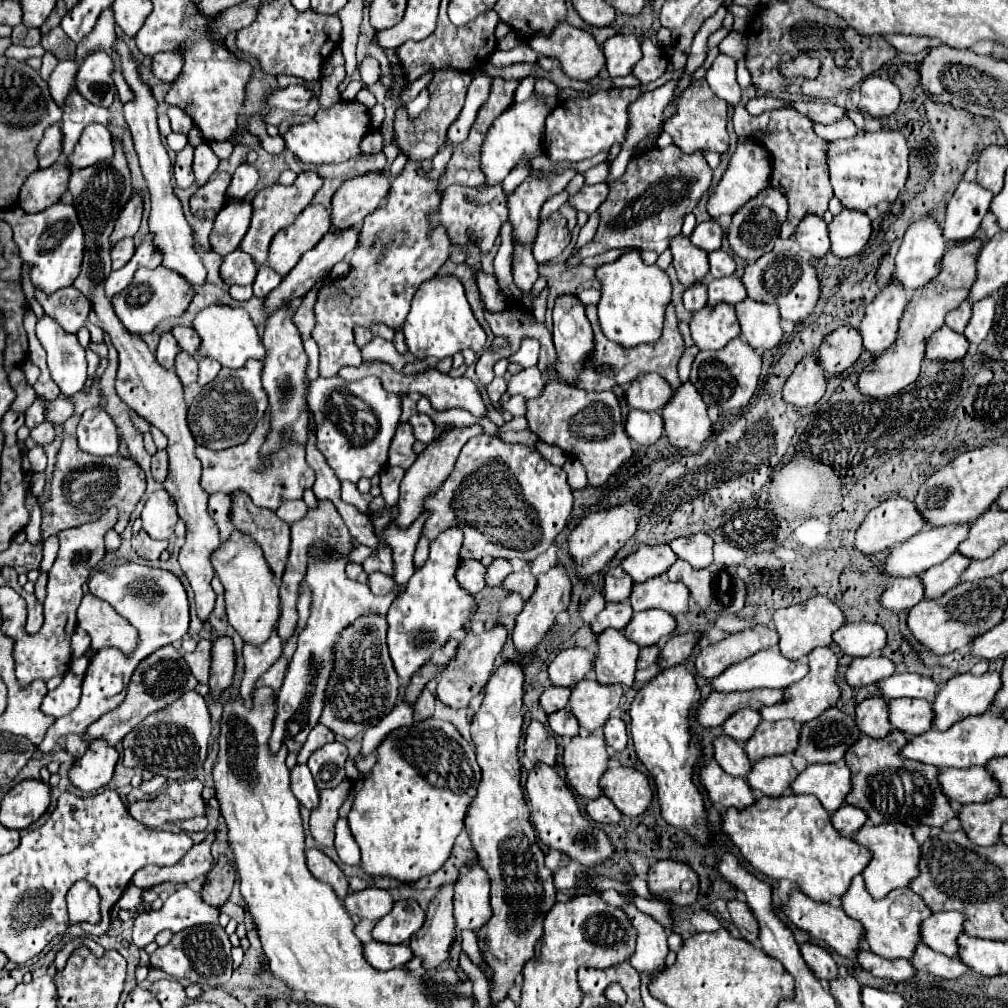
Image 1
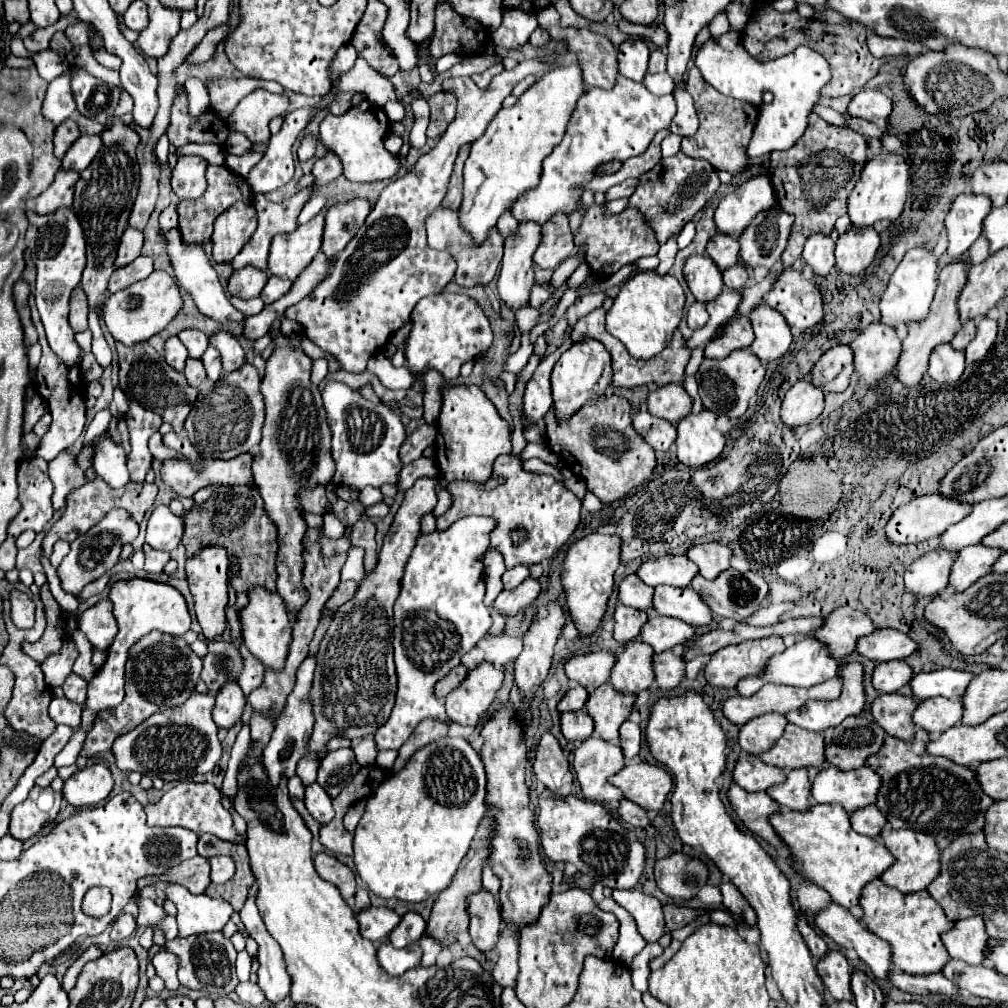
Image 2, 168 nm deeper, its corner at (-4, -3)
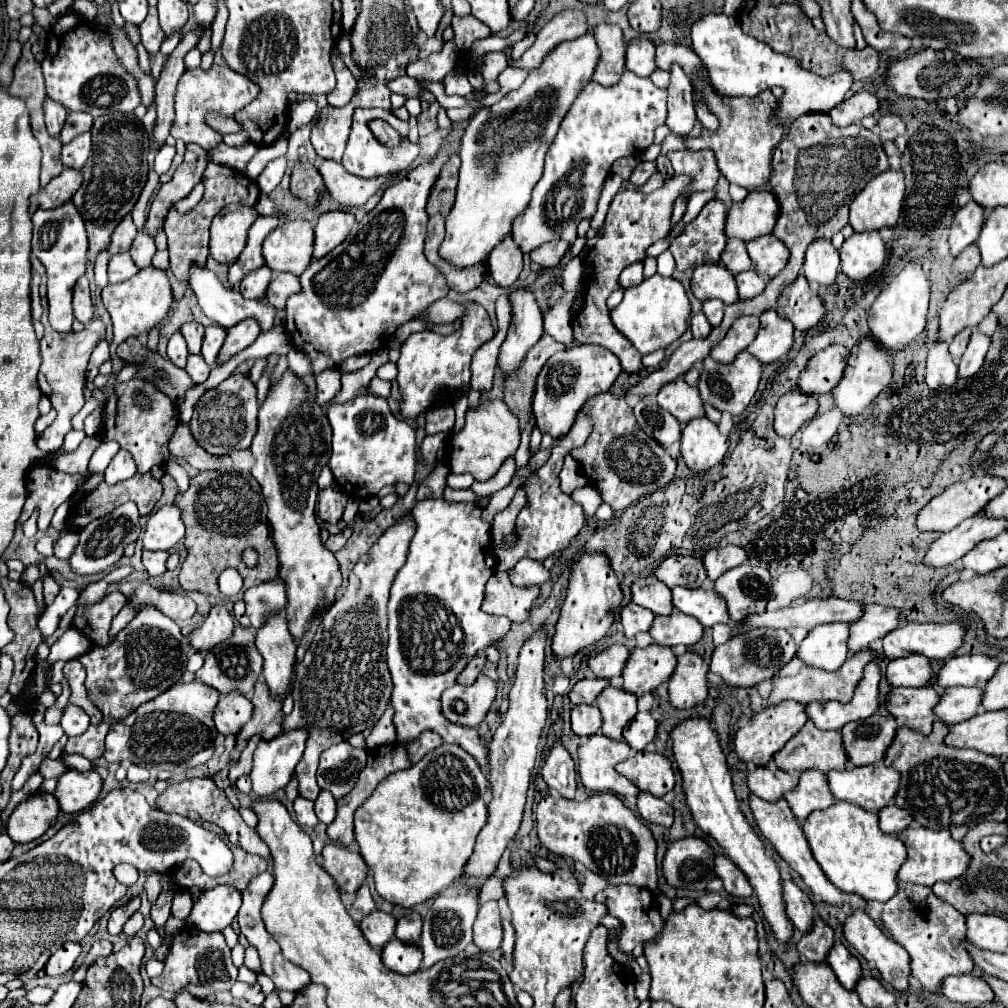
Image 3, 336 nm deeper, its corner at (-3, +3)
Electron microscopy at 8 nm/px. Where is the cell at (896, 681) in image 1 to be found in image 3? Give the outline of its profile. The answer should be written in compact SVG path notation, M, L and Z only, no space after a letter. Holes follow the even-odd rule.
M960 655L948 659L936 675L940 687L978 687L982 689L986 681L998 669L998 661L986 655Z

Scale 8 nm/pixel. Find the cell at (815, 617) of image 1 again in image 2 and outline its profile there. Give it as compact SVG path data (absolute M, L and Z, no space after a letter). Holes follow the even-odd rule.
M851 607L835 609L829 615L831 623L827 623L823 631L815 631L815 637L823 639L831 655L835 655L839 661L857 649L857 641L861 637L871 635L877 629L863 611L855 611Z

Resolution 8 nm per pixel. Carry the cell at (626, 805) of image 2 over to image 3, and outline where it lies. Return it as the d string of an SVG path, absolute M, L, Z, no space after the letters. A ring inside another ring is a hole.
M650 793L638 795L636 809L646 823L656 823L656 825L664 825L664 827L672 825L672 813L674 813L672 807Z

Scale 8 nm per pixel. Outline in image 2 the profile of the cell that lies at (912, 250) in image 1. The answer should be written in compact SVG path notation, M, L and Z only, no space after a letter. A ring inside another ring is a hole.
M911 249L905 253L903 261L891 275L891 281L881 297L879 309L881 309L881 323L897 329L899 325L919 323L929 315L929 305L933 301L937 289L937 259L933 253L925 249Z

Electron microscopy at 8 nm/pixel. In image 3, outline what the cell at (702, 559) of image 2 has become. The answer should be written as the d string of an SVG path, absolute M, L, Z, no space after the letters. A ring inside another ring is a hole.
M726 545L726 547L712 547L704 553L702 563L706 567L708 579L716 581L724 571L742 565L746 559L746 551L736 545Z

